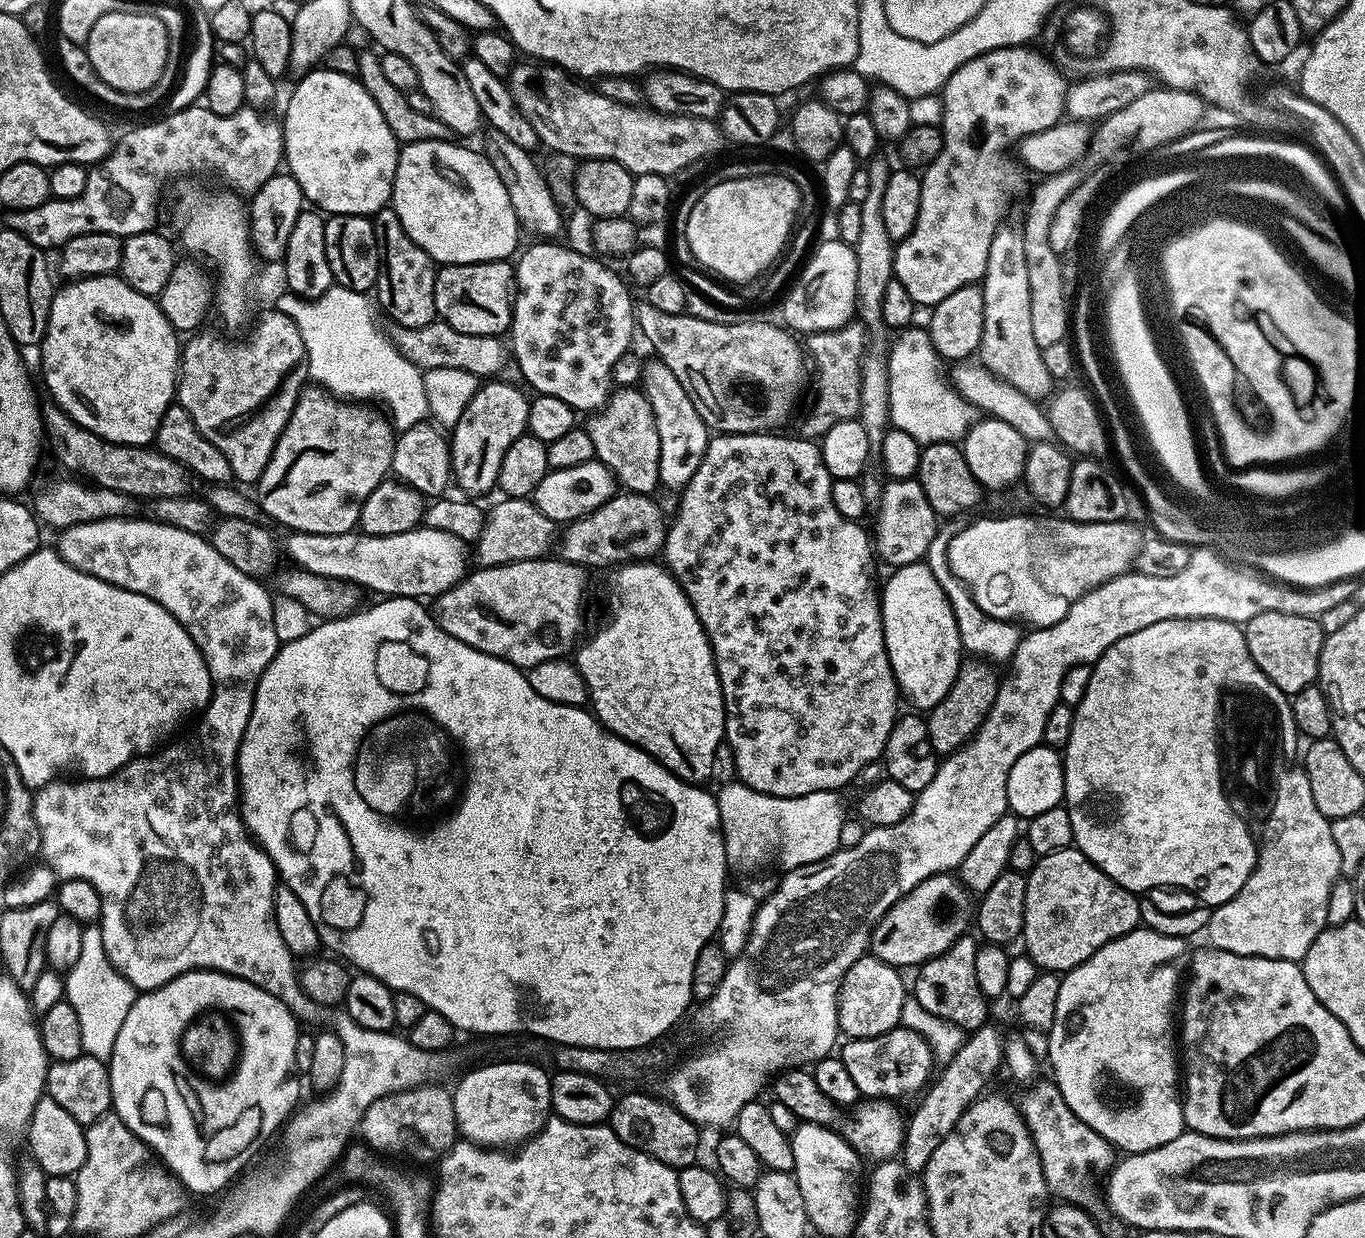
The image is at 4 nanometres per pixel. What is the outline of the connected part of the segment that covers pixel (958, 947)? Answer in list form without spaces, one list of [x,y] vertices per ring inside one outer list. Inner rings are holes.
[[[972,934],[960,936],[954,942],[954,946],[950,946],[950,950],[919,965],[917,972],[920,973],[916,976],[916,992],[914,992],[914,999],[922,1006],[922,1010],[964,1029],[968,1034],[987,1025],[990,1020],[988,1018],[990,1000],[982,994],[978,986],[978,974],[974,971],[974,961],[978,959],[980,944],[977,937],[973,936]]]

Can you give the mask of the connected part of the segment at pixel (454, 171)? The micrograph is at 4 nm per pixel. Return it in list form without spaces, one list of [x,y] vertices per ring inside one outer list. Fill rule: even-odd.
[[[427,140],[403,145],[394,174],[391,208],[398,214],[406,234],[410,234],[437,265],[477,264],[515,257],[522,229],[516,221],[514,206],[510,206],[510,194],[506,194],[506,186],[502,186],[502,178],[498,178],[487,155],[480,153],[479,156],[474,149],[456,143],[460,142]]]

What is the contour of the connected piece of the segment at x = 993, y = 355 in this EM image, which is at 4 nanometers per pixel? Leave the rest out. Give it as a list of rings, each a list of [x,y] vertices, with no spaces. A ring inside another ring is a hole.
[[[1024,257],[992,260],[992,276],[984,277],[988,280],[988,316],[982,326],[979,363],[985,364],[998,378],[1010,382],[1010,386],[1022,390],[1022,394],[1047,397],[1053,391],[1054,381],[1050,370],[1046,370],[1046,362],[1042,362],[1042,349],[1034,340],[1030,281]]]

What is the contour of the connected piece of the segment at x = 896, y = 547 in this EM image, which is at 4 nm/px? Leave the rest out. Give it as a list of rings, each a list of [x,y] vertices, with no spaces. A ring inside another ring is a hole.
[[[889,479],[884,486],[884,494],[878,505],[878,522],[876,536],[874,532],[875,553],[892,564],[893,569],[903,564],[918,564],[927,557],[930,542],[934,542],[938,531],[938,517],[930,506],[930,498],[926,498],[926,490],[922,490],[919,479]]]

